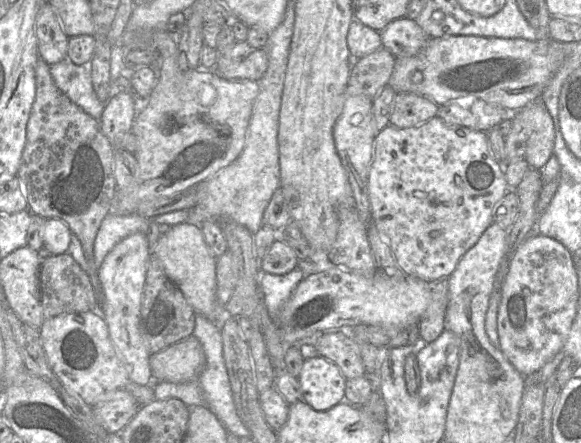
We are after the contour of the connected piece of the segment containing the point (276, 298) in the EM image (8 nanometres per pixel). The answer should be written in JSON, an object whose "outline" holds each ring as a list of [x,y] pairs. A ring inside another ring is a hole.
{"outline":[[[295,267],[289,273],[283,275],[260,272],[259,287],[262,300],[275,324],[281,308],[304,278],[305,275],[299,267]]]}

